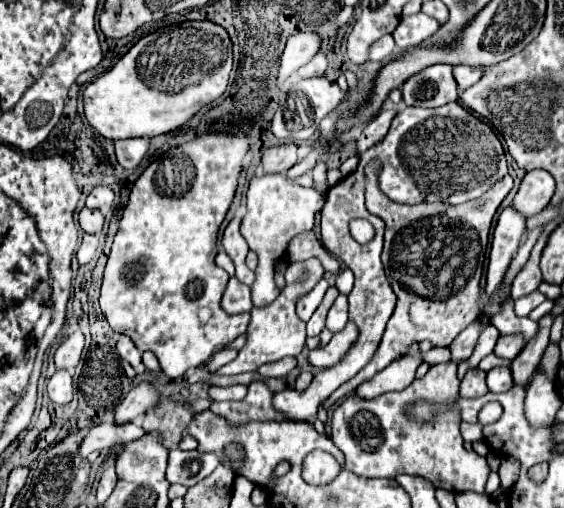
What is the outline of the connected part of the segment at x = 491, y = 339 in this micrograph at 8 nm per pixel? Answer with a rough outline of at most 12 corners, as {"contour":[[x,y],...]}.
{"contour":[[488,324],[478,339],[473,355],[458,365],[463,379],[470,367],[494,350],[500,332]]}

